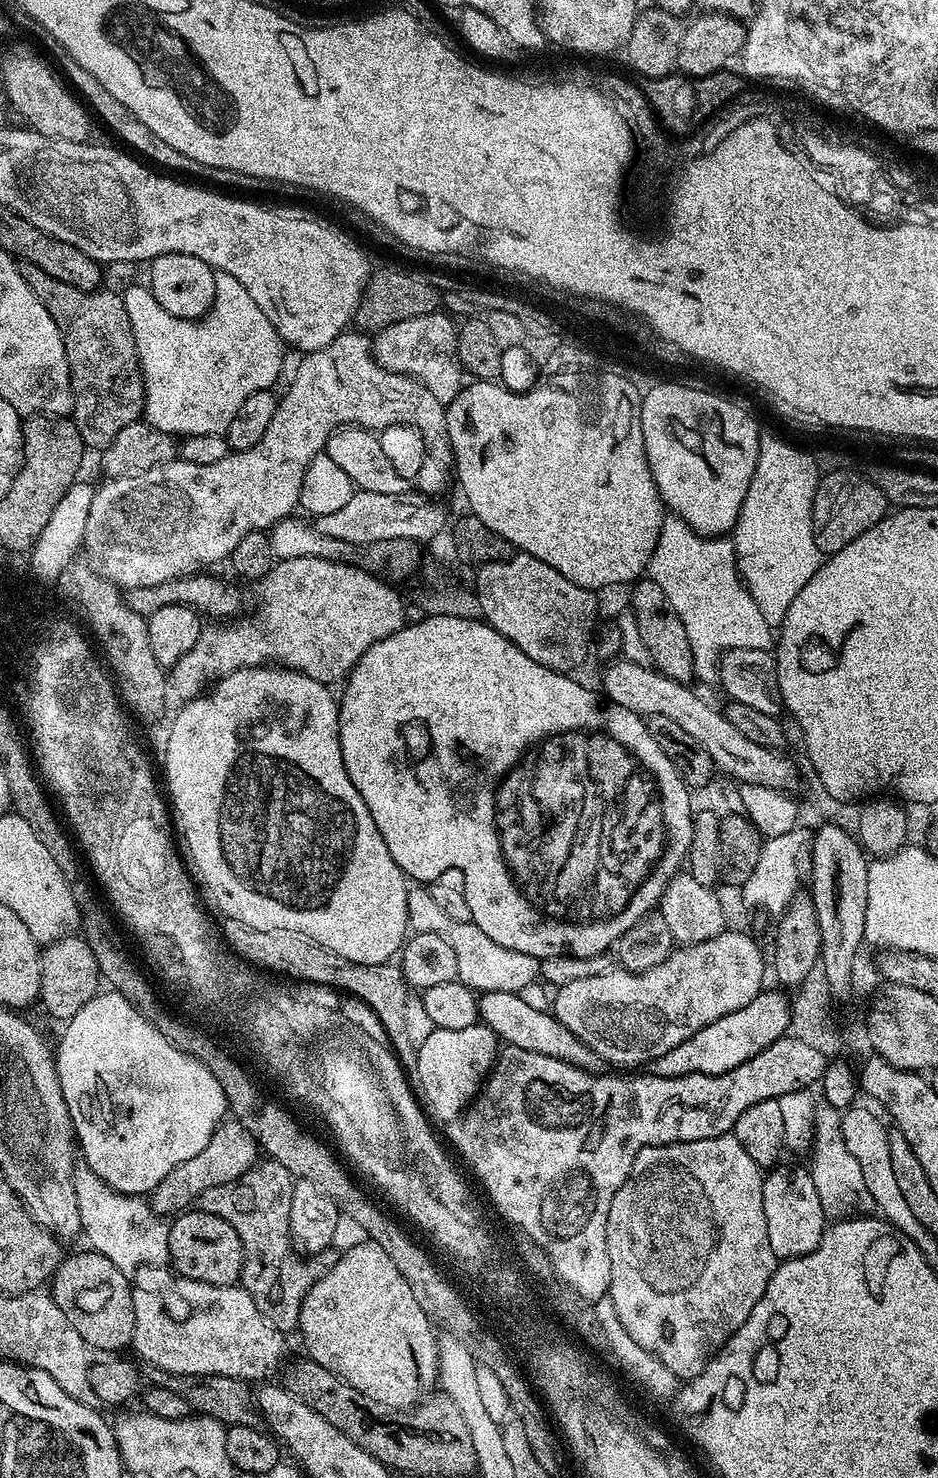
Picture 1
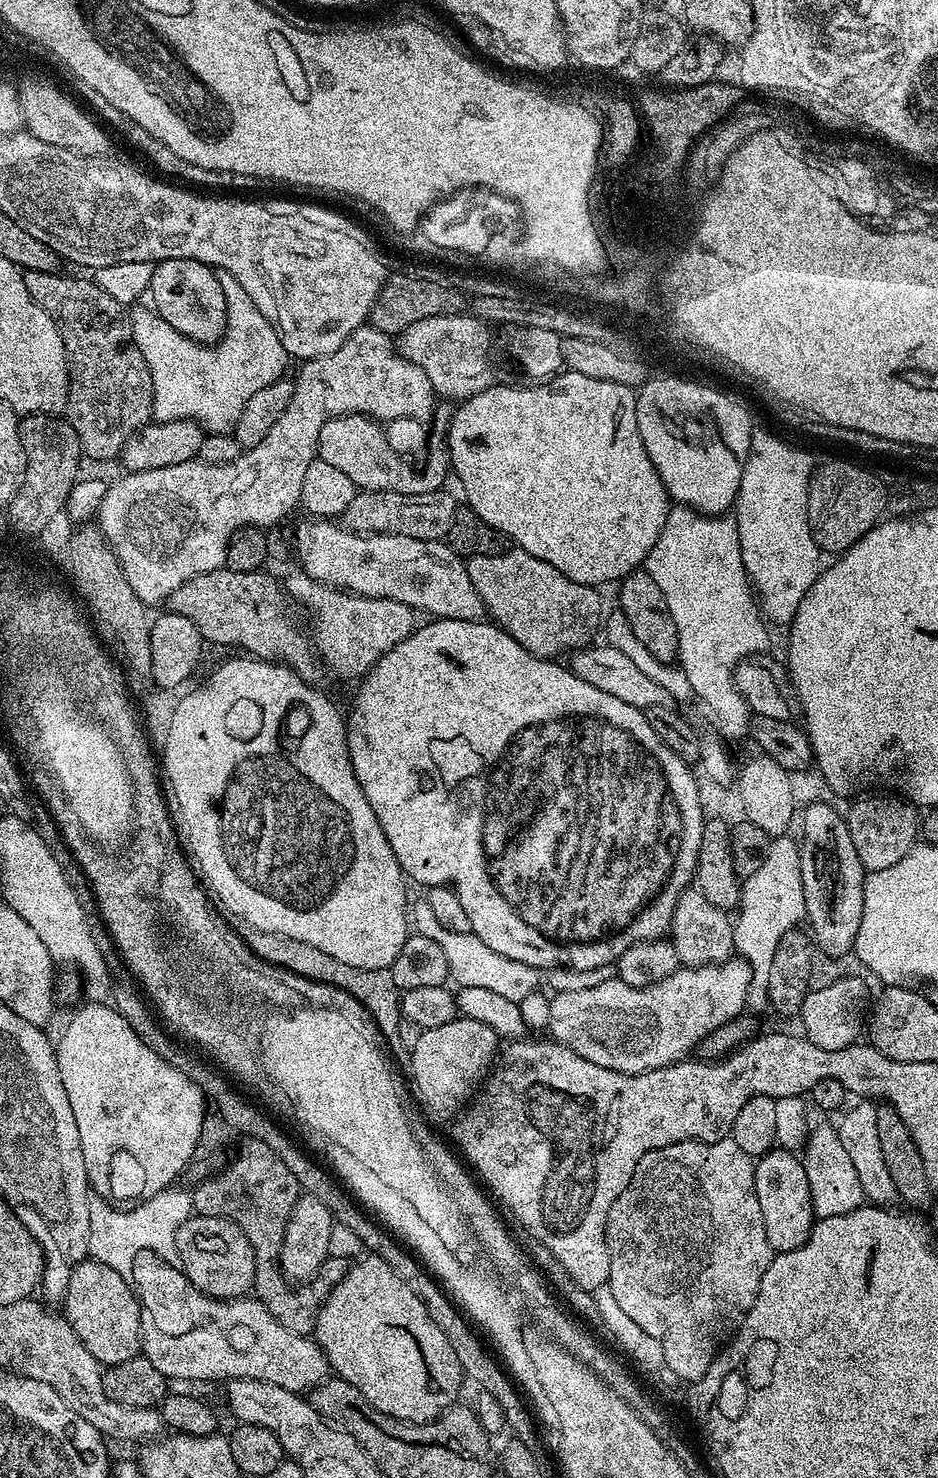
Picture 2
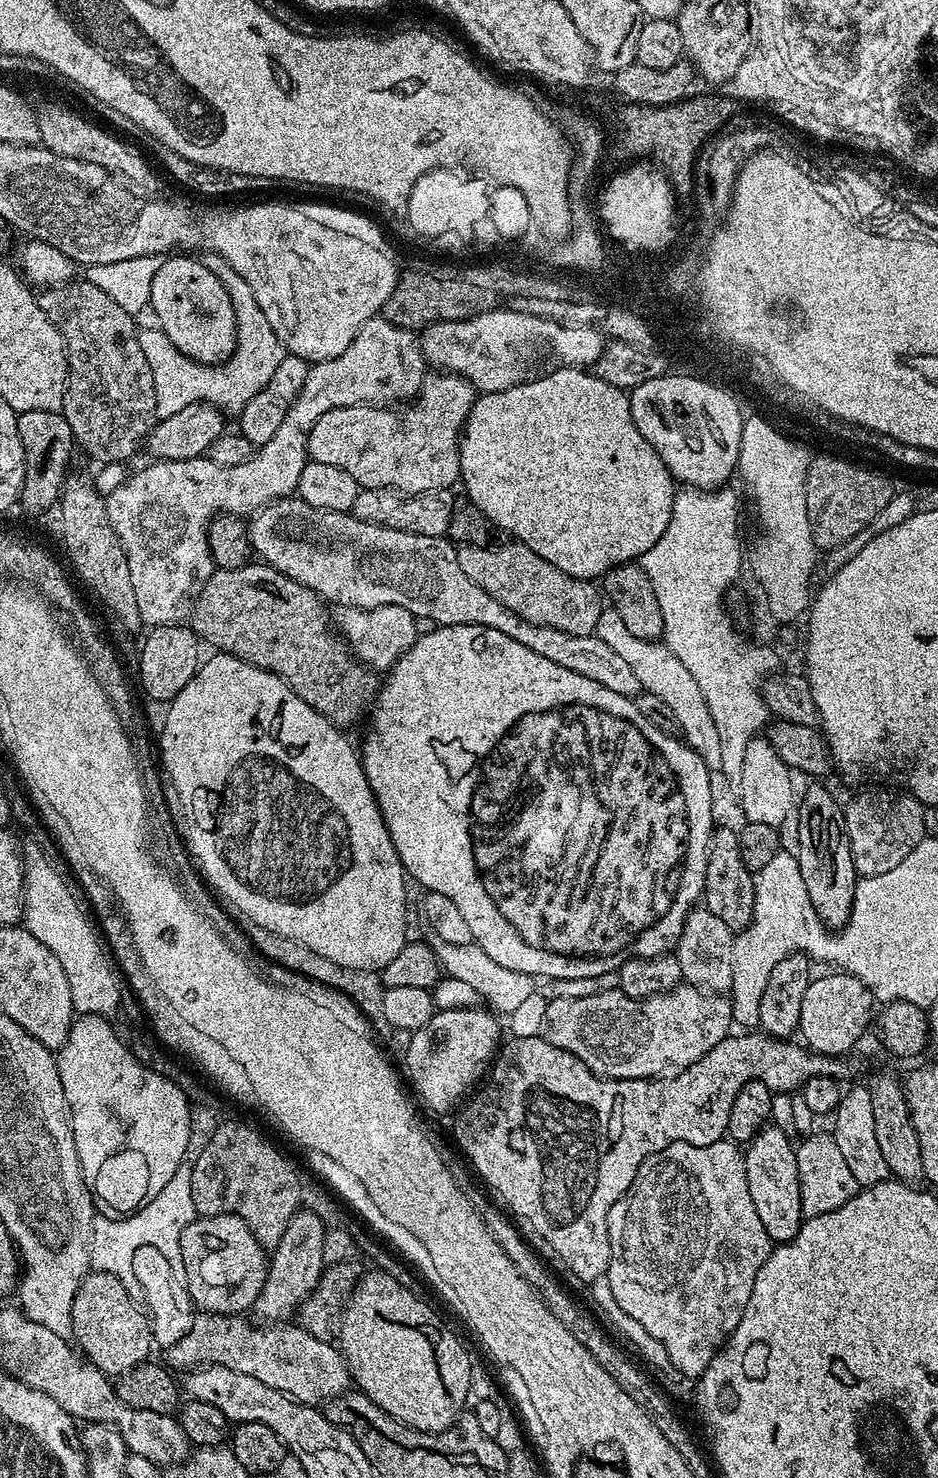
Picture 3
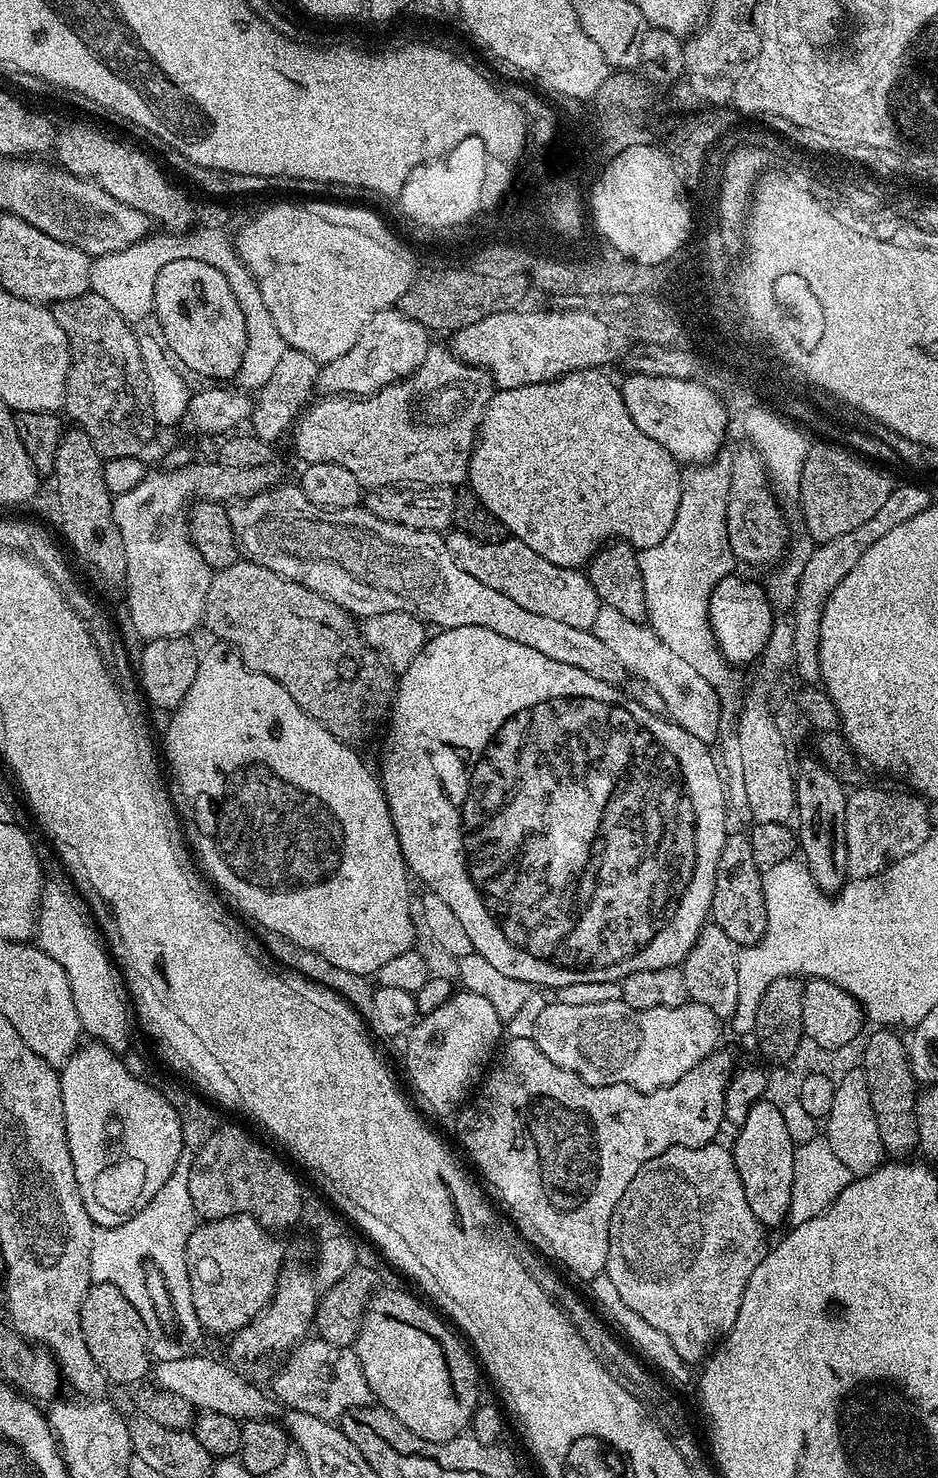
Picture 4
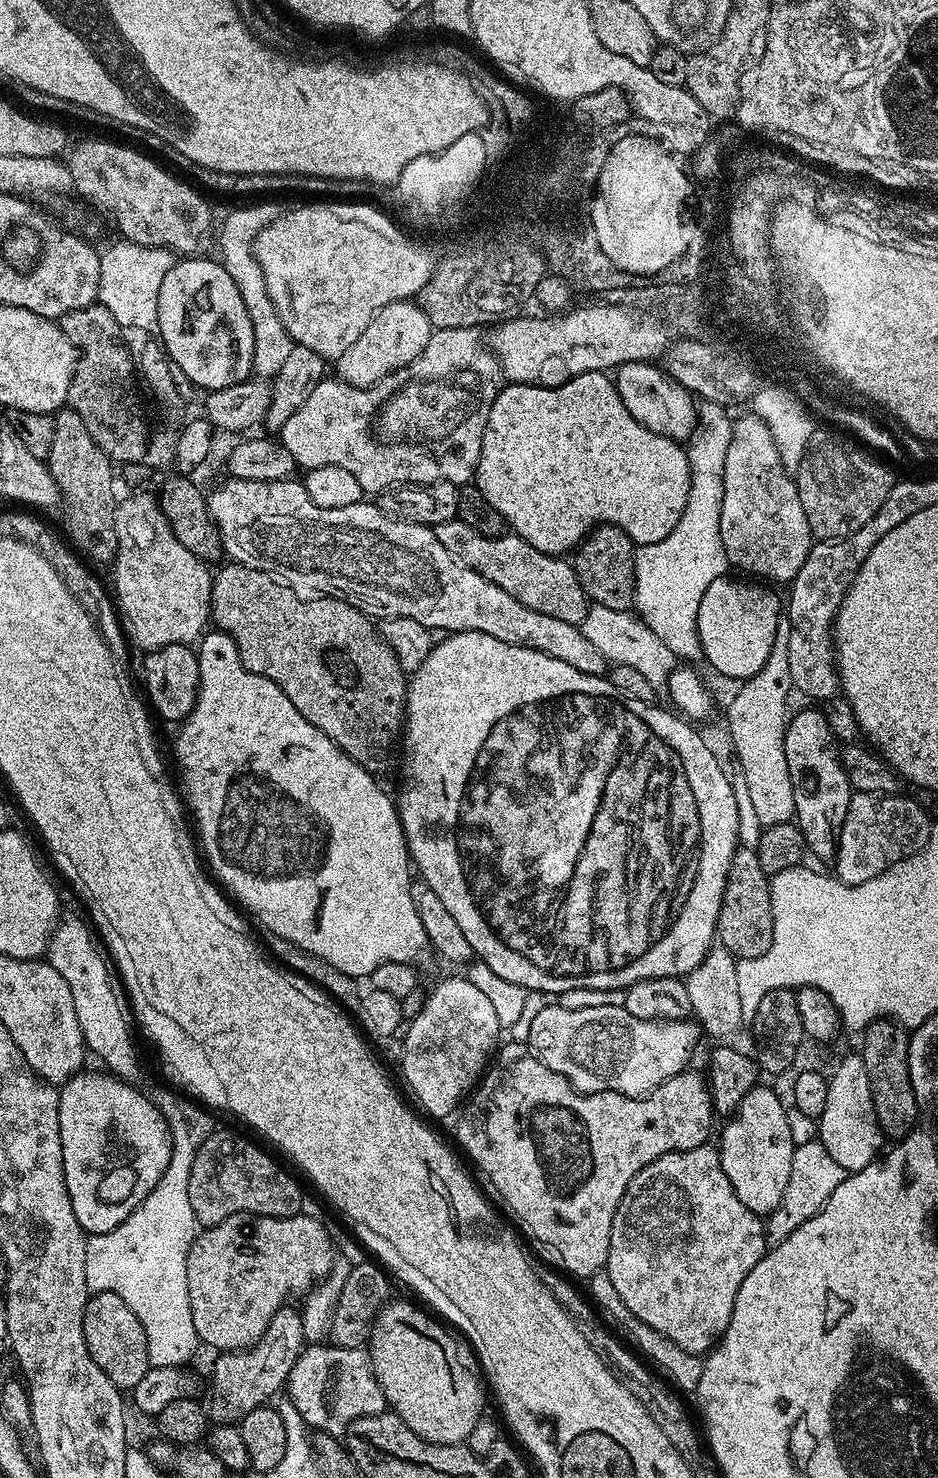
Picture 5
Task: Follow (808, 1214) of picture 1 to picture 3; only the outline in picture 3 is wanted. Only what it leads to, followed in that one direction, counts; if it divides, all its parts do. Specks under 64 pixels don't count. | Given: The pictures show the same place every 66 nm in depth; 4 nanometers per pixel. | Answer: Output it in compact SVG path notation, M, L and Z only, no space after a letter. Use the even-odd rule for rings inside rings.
M765 1126L753 1140L747 1141L743 1149L746 1166L746 1182L750 1185L750 1198L754 1198L754 1210L758 1210L758 1218L762 1218L762 1226L766 1226L766 1234L776 1244L785 1244L798 1234L806 1217L802 1210L802 1194L798 1190L798 1162L793 1141L788 1141L789 1133L783 1128Z

